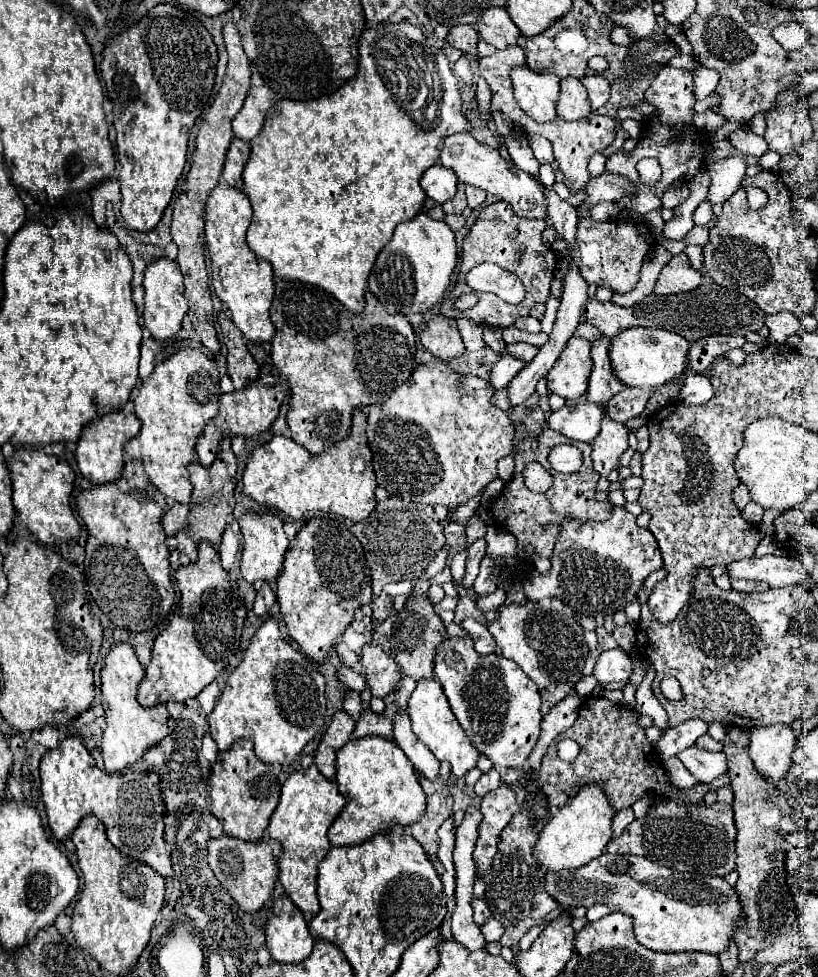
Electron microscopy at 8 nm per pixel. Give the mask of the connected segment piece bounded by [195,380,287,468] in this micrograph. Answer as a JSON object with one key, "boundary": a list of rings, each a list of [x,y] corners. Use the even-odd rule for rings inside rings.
{"boundary":[[[261,380],[251,382],[243,390],[223,394],[221,400],[219,400],[219,414],[207,424],[205,432],[197,438],[195,450],[197,450],[197,456],[199,456],[199,464],[205,466],[205,468],[213,464],[213,460],[217,458],[217,450],[219,450],[225,436],[253,438],[253,436],[267,432],[271,428],[271,424],[277,420],[279,408],[281,408],[281,402],[285,400],[285,396],[287,396],[287,382],[275,384],[275,386],[265,386]]]}

